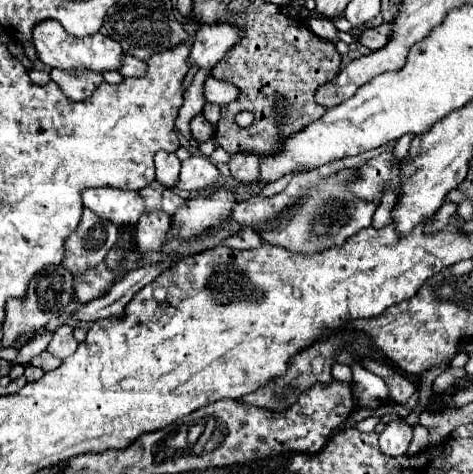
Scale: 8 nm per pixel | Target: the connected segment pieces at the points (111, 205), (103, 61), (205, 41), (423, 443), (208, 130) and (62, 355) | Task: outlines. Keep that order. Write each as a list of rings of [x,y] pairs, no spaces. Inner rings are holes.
[[[95,187],[95,189],[85,189],[81,197],[85,207],[89,207],[101,219],[113,221],[117,227],[137,225],[141,213],[145,213],[143,197],[137,191]]]
[[[53,19],[41,21],[37,27],[33,27],[33,47],[37,53],[37,59],[43,61],[49,67],[59,67],[59,69],[73,69],[77,65],[85,65],[87,69],[93,69],[97,73],[109,69],[117,71],[119,69],[119,59],[123,55],[121,45],[109,37],[103,37],[101,33],[89,35],[89,37],[71,37],[61,23]]]
[[[229,21],[201,25],[191,49],[191,63],[201,69],[211,69],[241,41],[241,35],[243,29],[237,29],[237,25],[231,25]]]
[[[415,425],[413,427],[413,441],[411,441],[411,445],[409,445],[409,451],[407,451],[407,455],[415,455],[417,451],[421,451],[423,447],[427,447],[427,435],[429,435],[429,431],[423,427],[423,425]]]
[[[199,113],[191,119],[191,133],[195,139],[201,139],[201,141],[207,141],[209,137],[213,137],[213,127],[207,123],[207,119]]]
[[[63,325],[53,333],[46,351],[48,350],[59,359],[67,359],[75,349],[77,349],[77,341],[73,337],[73,327]]]

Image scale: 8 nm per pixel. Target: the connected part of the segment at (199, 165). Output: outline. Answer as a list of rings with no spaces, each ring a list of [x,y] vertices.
[[[191,155],[189,159],[183,161],[179,181],[175,183],[175,187],[195,195],[215,187],[217,177],[219,177],[219,169],[215,167],[215,163],[211,163],[211,159],[203,155]]]

